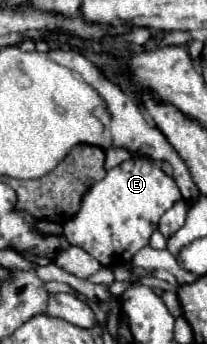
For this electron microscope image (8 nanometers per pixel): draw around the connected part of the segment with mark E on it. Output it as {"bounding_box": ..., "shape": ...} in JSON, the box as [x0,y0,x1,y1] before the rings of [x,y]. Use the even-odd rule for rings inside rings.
{"bounding_box":[64,157,182,265],"shape":[[[134,157],[110,169],[106,177],[90,187],[82,199],[80,211],[64,225],[64,237],[96,257],[102,265],[128,263],[136,251],[148,245],[150,235],[158,229],[160,217],[182,195],[172,177],[168,177],[152,159]]]}

